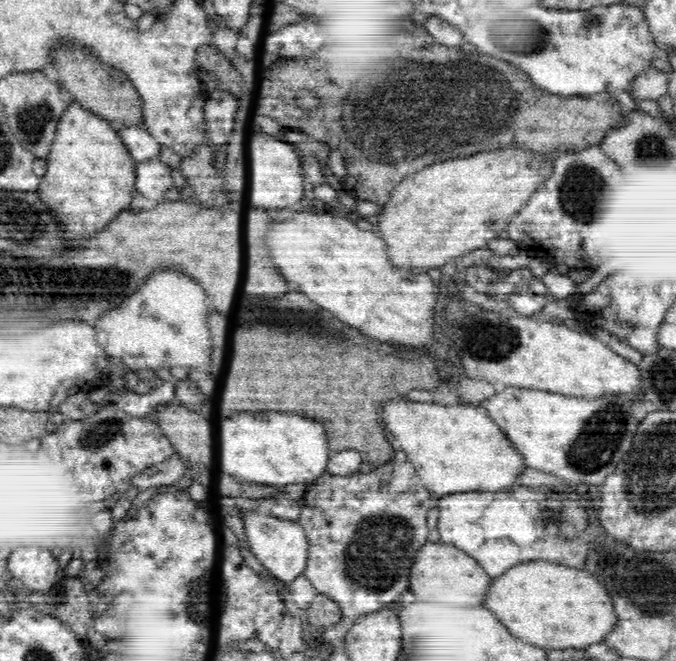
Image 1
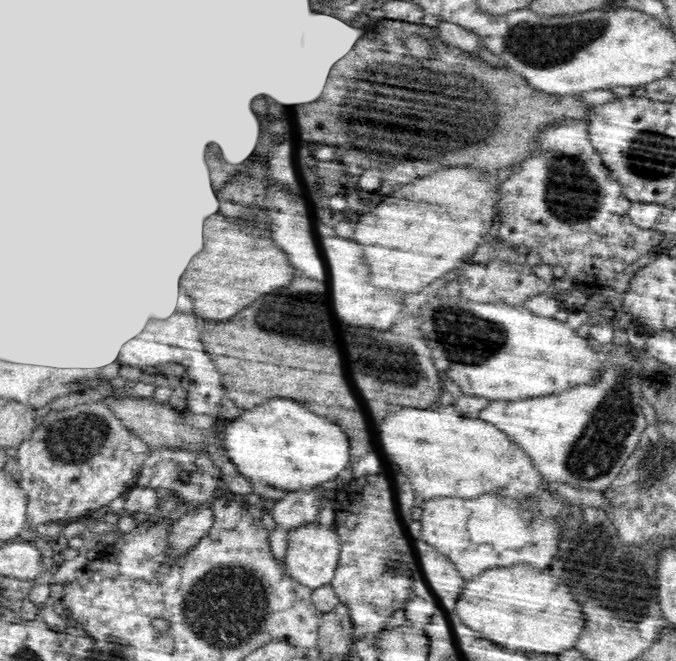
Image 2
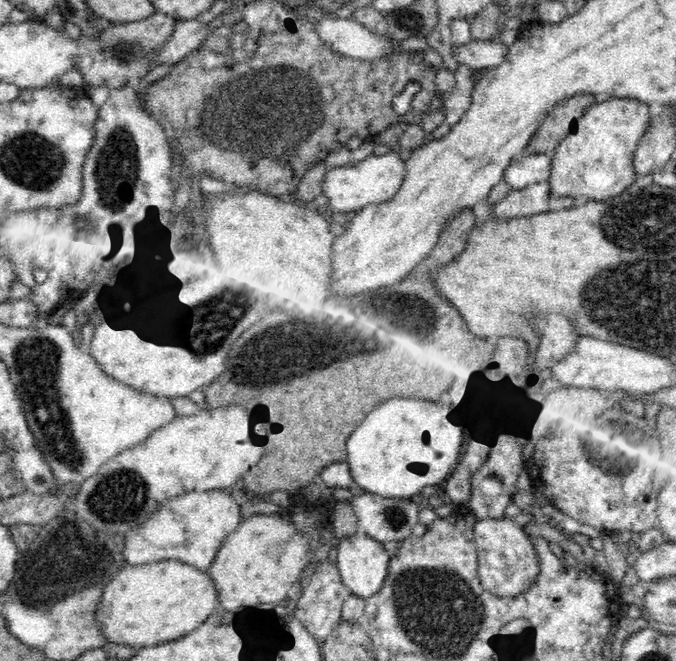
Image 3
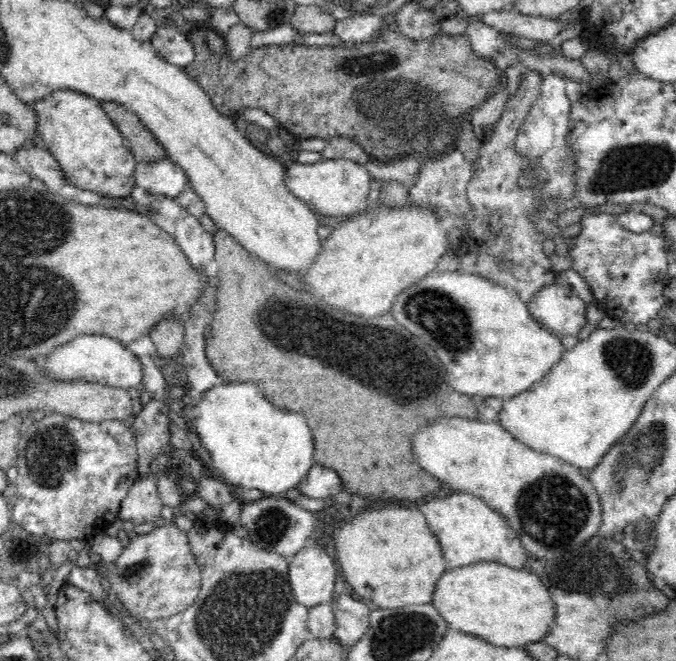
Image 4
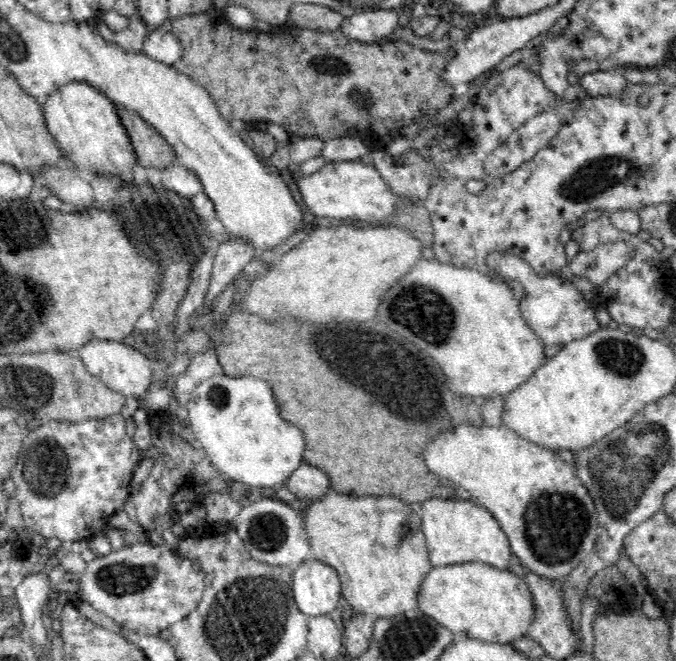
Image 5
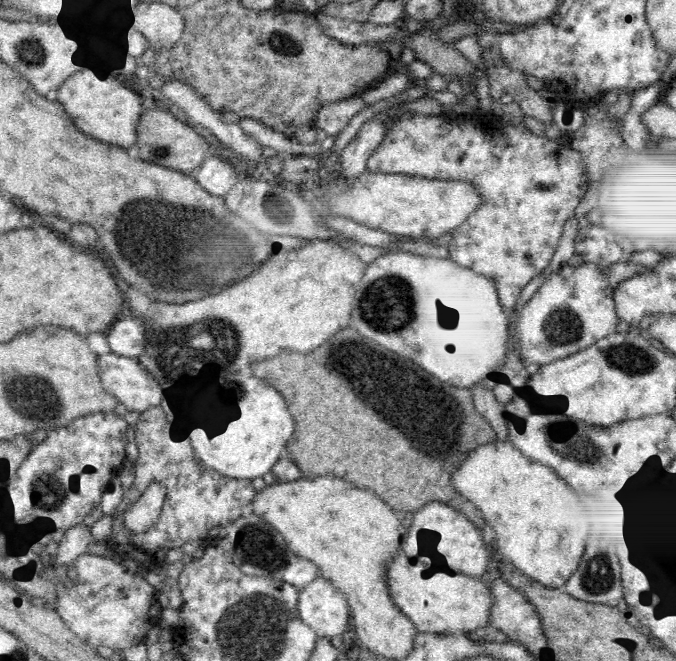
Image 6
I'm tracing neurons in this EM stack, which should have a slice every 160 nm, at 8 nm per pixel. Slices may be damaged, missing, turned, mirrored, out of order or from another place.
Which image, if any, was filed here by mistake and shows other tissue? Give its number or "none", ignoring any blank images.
none

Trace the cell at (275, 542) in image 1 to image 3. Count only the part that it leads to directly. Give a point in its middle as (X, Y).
(362, 563)

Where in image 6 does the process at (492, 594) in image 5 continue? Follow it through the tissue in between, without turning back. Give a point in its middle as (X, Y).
(441, 602)

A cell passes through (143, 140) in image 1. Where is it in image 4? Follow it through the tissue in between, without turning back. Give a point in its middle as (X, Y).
(164, 177)

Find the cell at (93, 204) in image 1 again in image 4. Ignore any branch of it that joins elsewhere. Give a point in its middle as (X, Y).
(75, 127)

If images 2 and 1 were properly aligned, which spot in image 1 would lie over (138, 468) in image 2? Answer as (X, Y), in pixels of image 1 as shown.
(150, 471)

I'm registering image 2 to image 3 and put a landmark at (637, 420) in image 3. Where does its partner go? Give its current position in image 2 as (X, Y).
(49, 415)

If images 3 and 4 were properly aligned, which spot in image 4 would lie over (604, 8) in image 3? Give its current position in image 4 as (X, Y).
(76, 6)

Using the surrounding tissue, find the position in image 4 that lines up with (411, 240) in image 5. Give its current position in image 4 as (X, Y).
(411, 240)

